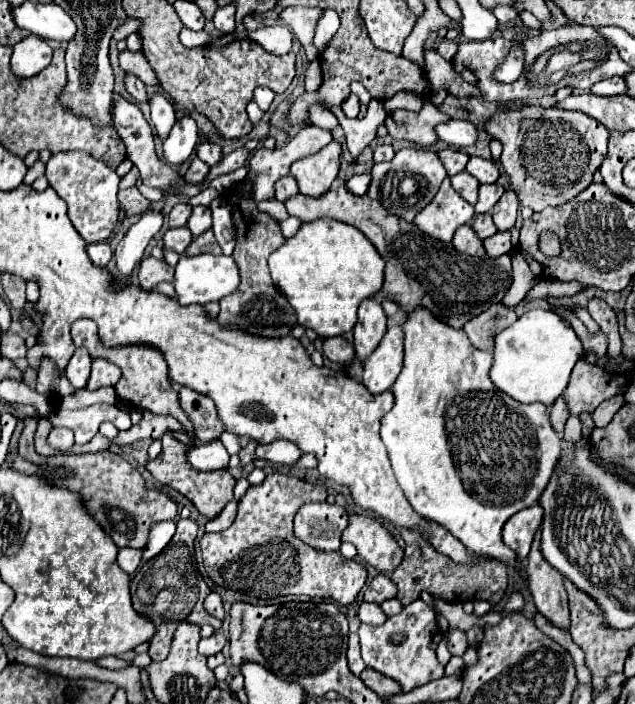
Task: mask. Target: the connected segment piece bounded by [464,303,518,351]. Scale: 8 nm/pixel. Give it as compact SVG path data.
M492 303L492 307L488 307L484 313L472 317L464 325L464 331L476 349L492 351L496 335L510 327L516 319L518 315L504 303Z

